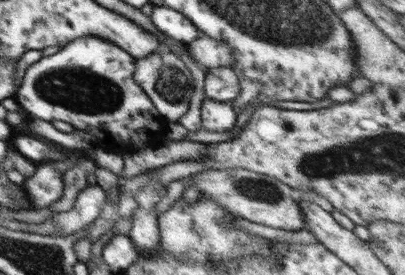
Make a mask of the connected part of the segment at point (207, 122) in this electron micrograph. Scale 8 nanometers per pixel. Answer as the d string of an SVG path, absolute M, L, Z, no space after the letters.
M210 98L201 103L201 120L203 128L211 132L231 131L236 125L238 112L231 102L219 102Z

